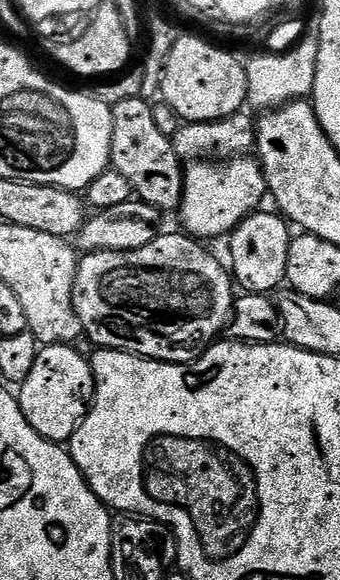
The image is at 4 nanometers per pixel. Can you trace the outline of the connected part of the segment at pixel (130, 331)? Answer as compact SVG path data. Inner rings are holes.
M161 233L149 244L134 251L94 251L86 254L78 262L73 304L75 305L75 313L81 322L82 332L87 336L87 339L89 335L91 342L97 343L93 345L110 351L126 351L132 355L141 355L144 359L157 359L161 363L191 363L220 336L217 335L220 331L222 334L228 328L235 302L235 283L227 270L226 264L224 262L221 264L207 248L200 247L200 245L205 245L198 242L196 238L185 233L180 234L166 235L166 233Z

